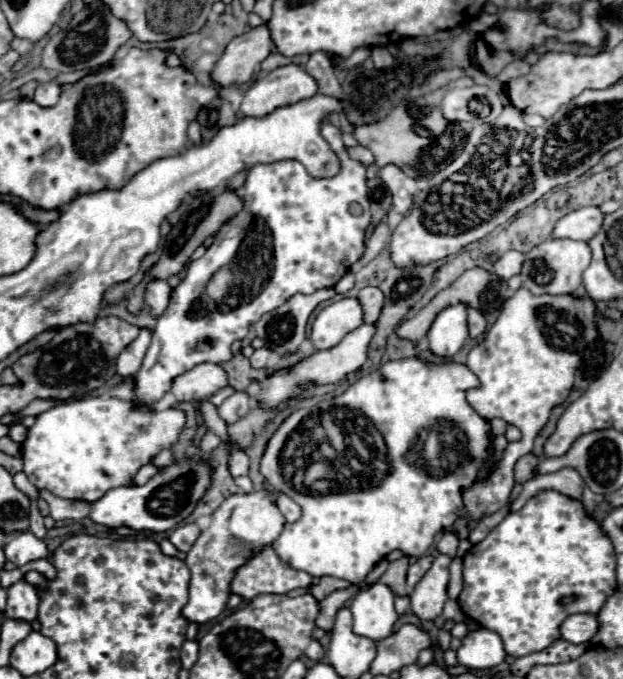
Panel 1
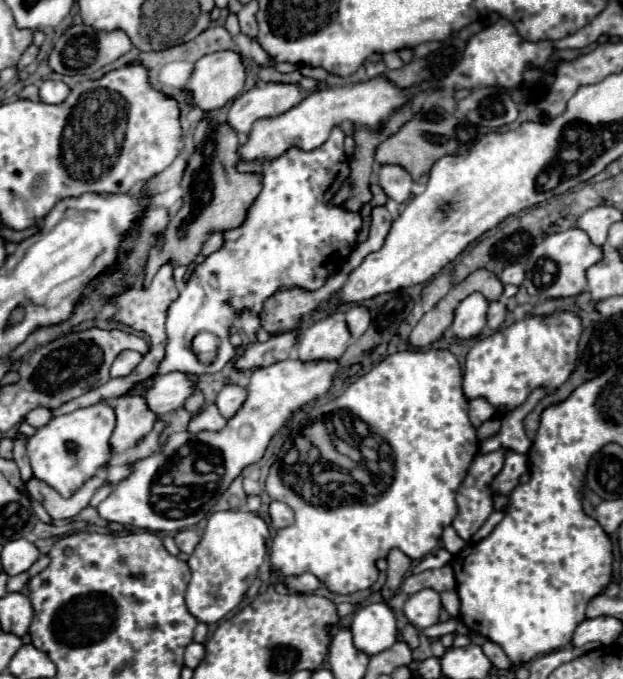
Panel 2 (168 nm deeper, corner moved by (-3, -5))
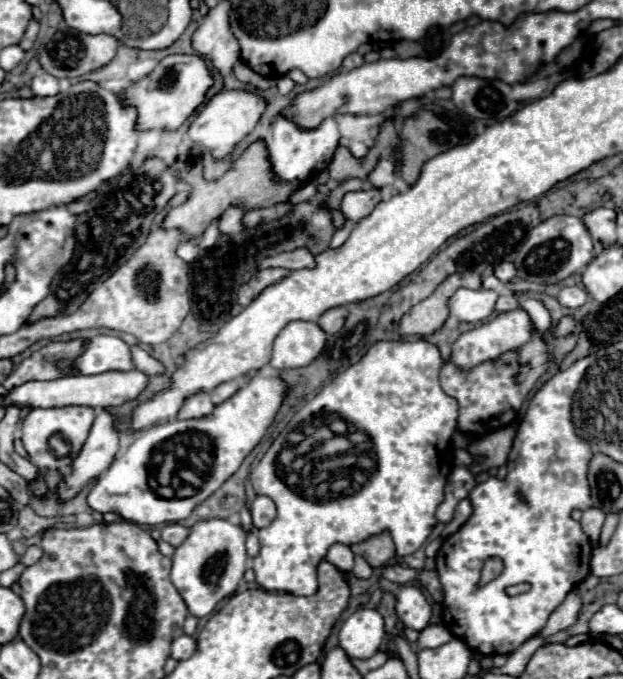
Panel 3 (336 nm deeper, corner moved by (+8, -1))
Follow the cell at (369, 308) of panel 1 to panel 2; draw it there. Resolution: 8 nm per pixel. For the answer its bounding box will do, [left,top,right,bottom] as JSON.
[344,306,370,338]

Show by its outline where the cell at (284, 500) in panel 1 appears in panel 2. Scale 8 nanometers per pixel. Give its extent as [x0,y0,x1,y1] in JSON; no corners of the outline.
[268,502,294,530]

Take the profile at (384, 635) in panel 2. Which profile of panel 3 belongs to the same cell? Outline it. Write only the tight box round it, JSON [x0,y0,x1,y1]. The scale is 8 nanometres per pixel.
[339,610,385,658]

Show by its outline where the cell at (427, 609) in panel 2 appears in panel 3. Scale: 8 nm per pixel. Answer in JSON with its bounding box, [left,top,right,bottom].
[395,586,431,630]

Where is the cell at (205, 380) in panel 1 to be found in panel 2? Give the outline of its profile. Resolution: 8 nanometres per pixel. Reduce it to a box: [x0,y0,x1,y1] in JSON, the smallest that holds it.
[144,372,196,416]

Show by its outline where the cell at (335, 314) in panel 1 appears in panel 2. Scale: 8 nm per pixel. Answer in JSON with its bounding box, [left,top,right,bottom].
[298,316,350,360]

